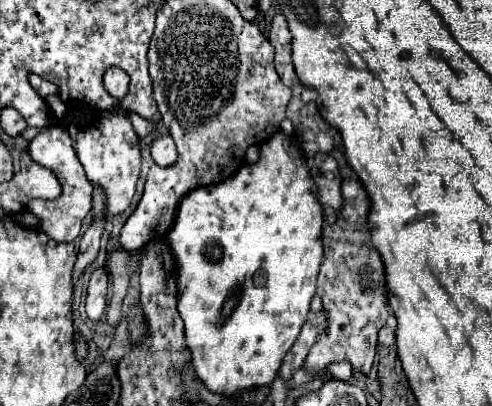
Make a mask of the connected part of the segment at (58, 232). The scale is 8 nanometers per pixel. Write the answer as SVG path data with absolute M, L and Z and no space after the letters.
M54 125L54 127L48 127L46 131L38 133L30 143L30 155L36 163L40 163L40 165L44 165L56 173L58 181L62 183L62 195L54 201L34 199L26 205L28 211L38 217L38 227L54 241L74 241L80 235L82 219L91 211L93 186L86 179L82 163L78 161L78 157L74 153L72 139L70 139L68 131Z

